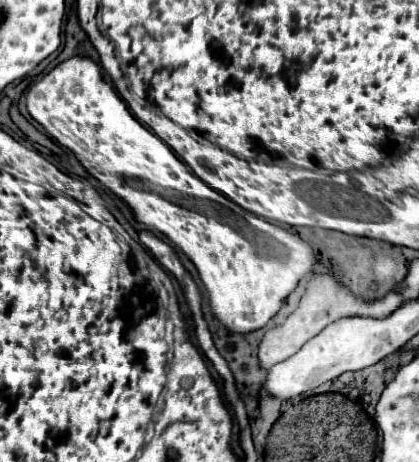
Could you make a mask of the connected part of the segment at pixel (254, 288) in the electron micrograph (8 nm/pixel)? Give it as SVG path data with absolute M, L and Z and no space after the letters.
M75 55L59 63L41 81L31 85L25 103L29 115L47 131L47 135L71 149L79 163L101 185L115 193L133 211L141 225L165 235L175 249L185 253L185 257L197 269L213 317L231 333L251 333L261 329L273 315L277 315L297 283L305 275L313 273L317 261L313 247L307 241L293 233L288 225L286 228L247 213L237 203L229 201L225 195L213 191L199 177L195 177L181 157L169 149L169 145L165 145L157 135L149 133L129 113L123 99L103 79L99 65L91 57Z

